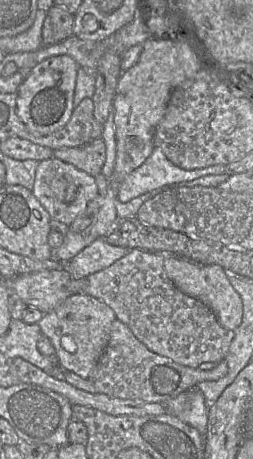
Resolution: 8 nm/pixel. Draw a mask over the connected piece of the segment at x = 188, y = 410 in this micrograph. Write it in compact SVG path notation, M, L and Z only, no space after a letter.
M197 388L187 390L180 393L174 399L161 403L161 405L166 411L164 414L176 416L182 422L196 428L203 436L205 436L208 422L208 407L206 407L205 404L205 396L200 390Z

